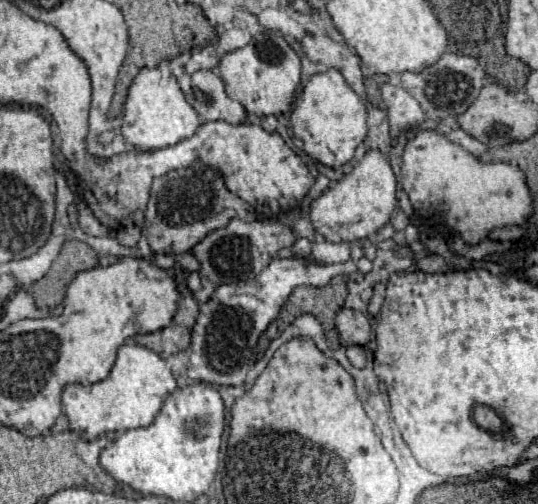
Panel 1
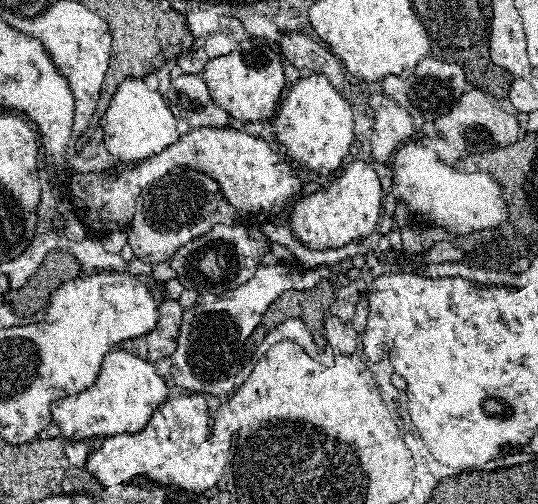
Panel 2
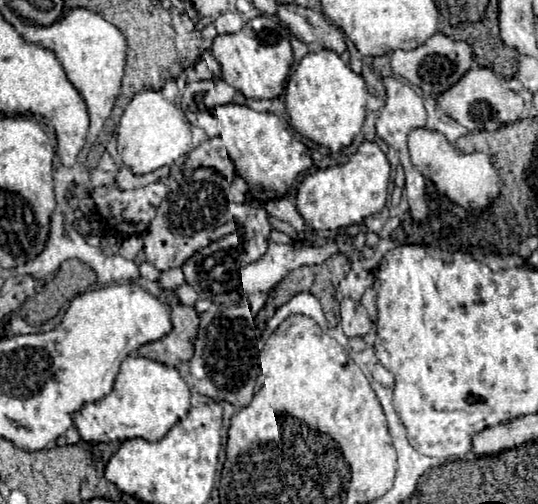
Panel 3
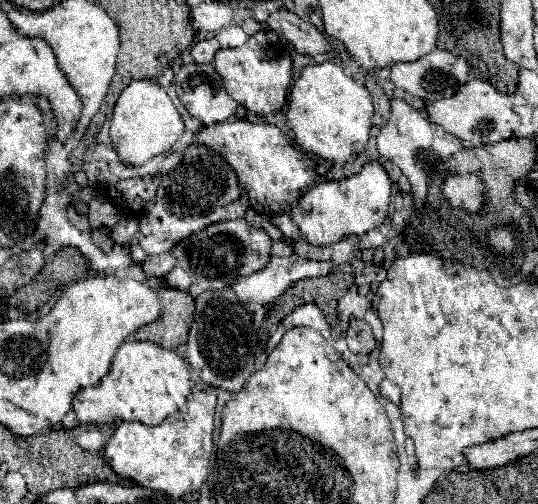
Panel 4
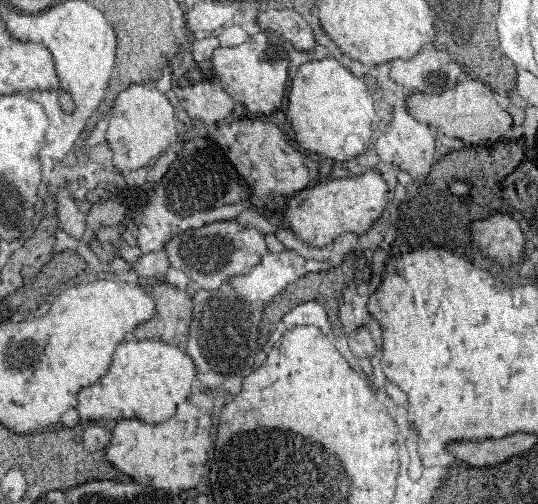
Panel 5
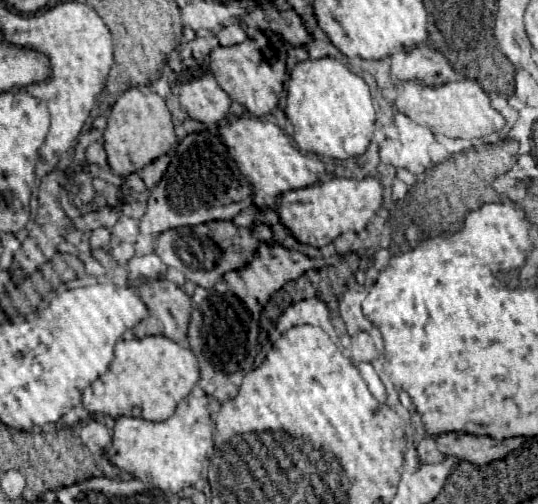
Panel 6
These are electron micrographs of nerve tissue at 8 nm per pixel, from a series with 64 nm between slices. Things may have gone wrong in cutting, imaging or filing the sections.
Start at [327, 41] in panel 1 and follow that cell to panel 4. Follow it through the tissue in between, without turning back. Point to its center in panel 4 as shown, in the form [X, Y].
[303, 36]

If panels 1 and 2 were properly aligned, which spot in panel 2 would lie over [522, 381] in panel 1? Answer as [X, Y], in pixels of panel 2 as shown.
[536, 374]

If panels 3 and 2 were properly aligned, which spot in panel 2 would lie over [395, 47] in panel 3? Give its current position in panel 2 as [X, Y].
[385, 69]

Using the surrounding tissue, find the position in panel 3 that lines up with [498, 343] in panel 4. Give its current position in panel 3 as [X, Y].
[494, 328]

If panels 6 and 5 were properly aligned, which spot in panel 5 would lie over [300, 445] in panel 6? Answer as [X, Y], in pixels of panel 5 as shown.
[300, 445]

